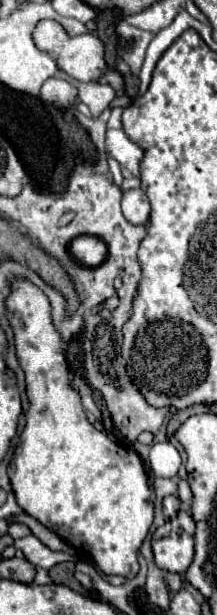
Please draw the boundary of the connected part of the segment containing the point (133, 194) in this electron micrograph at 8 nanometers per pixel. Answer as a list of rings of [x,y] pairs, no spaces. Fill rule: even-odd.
[[[142,189],[124,191],[122,197],[122,211],[128,223],[132,225],[146,225],[150,219],[150,203]]]

